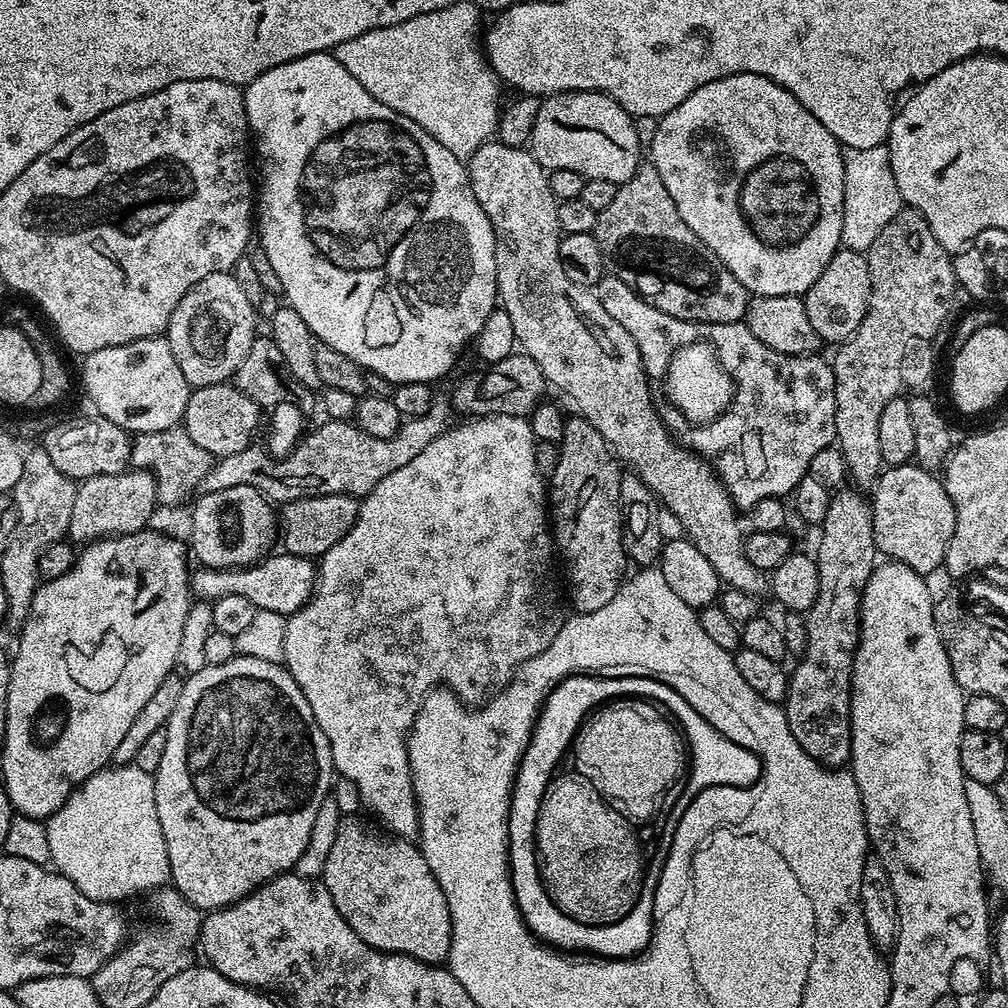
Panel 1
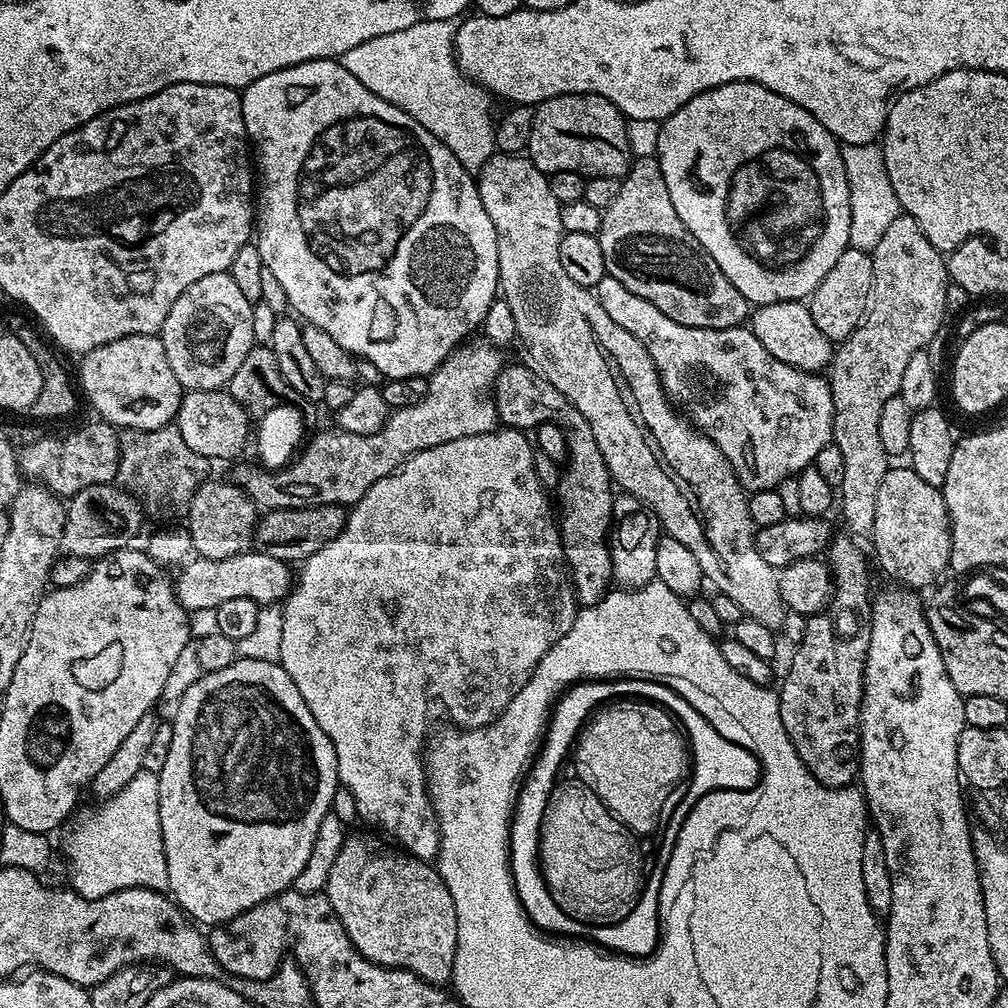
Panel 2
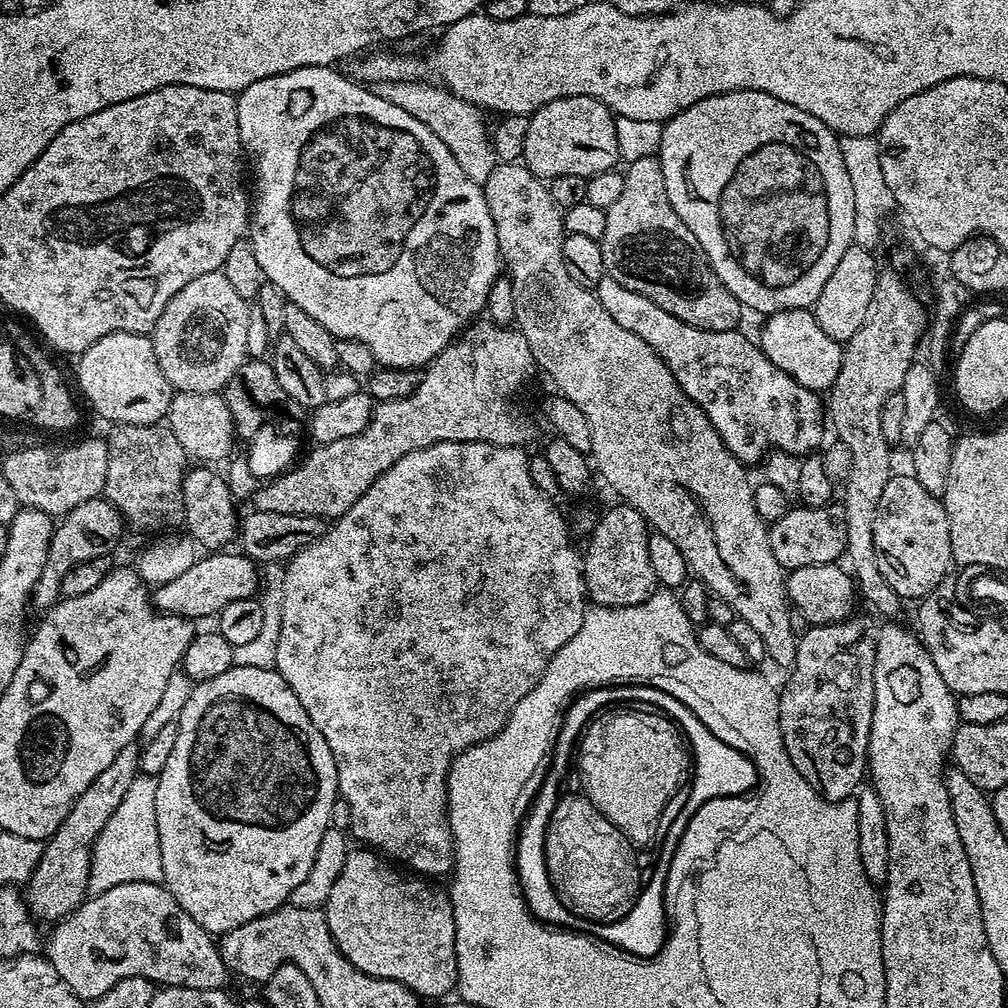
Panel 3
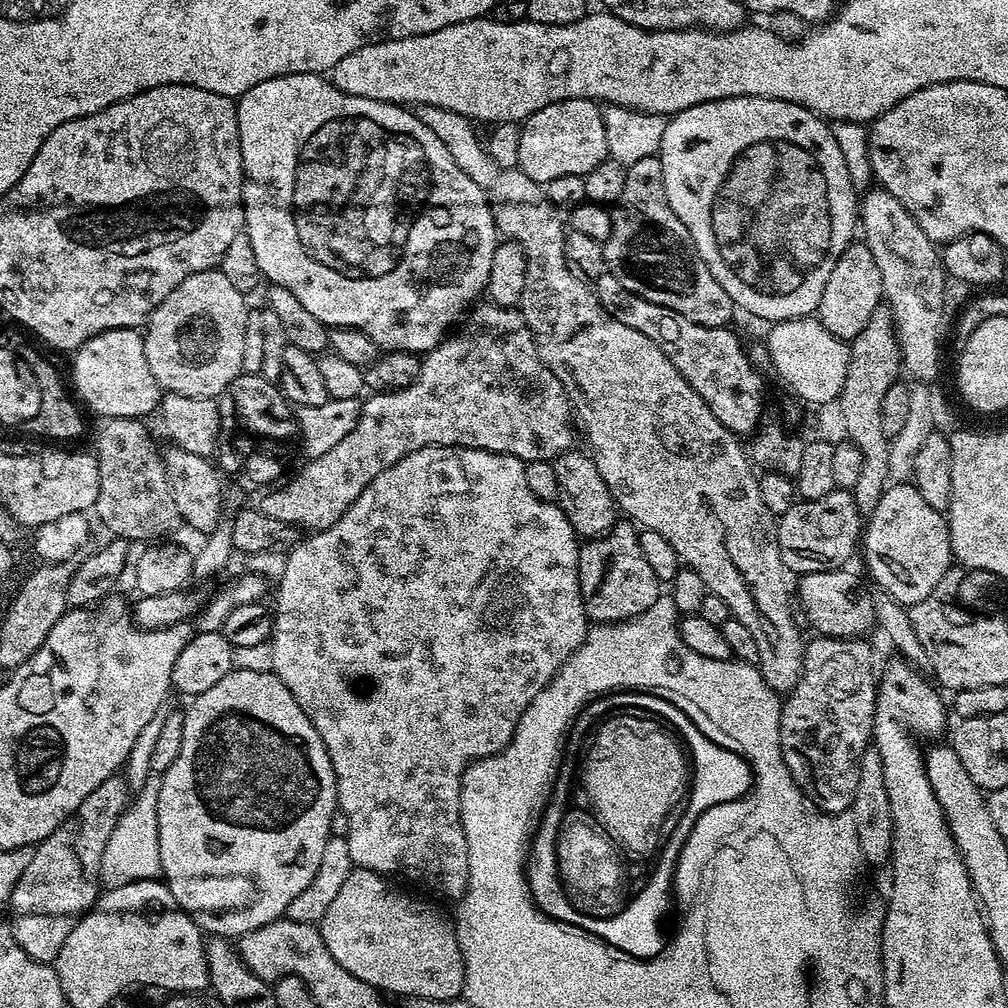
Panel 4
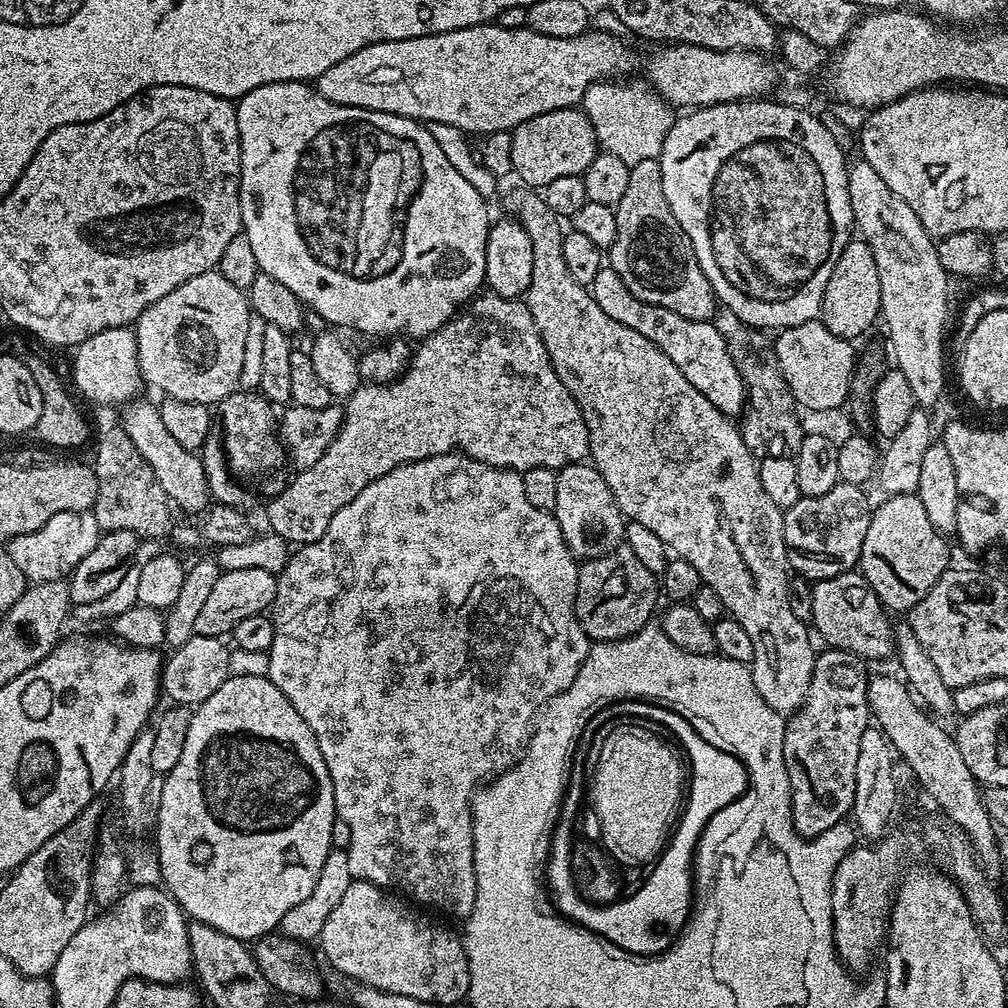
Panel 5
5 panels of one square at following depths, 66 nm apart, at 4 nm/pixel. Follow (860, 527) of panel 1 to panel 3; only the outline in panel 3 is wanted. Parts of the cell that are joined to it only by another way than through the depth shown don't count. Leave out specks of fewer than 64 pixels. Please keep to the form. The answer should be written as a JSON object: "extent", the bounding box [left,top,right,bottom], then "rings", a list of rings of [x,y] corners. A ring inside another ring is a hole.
{"extent":[780,614,877,800],"rings":[[[853,614],[833,624],[809,626],[796,641],[796,657],[780,694],[780,729],[790,762],[806,782],[827,800],[855,797],[865,783],[868,766],[868,739],[874,712],[874,666],[876,665],[877,625],[868,614]]]}

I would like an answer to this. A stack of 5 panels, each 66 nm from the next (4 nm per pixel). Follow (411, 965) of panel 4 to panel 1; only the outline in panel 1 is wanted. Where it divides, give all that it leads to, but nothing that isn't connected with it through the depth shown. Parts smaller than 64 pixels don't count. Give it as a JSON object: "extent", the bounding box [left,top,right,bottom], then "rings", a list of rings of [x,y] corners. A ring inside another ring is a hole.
{"extent":[322,814,452,965],"rings":[[[352,814],[341,819],[334,847],[330,850],[330,858],[326,858],[322,873],[322,883],[326,890],[330,890],[330,898],[334,898],[338,914],[346,918],[362,942],[380,952],[401,952],[427,964],[443,965],[451,950],[452,928],[446,894],[442,892],[438,879],[431,873],[421,849],[411,839],[397,836],[371,819],[360,818]]]}

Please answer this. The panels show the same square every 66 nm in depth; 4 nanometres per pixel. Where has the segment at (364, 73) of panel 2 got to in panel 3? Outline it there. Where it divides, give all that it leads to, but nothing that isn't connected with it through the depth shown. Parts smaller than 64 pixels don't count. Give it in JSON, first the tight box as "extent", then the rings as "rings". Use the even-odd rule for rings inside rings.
{"extent":[378,82,498,186],"rings":[[[432,82],[381,84],[378,91],[382,98],[386,98],[386,102],[394,102],[394,106],[402,106],[402,110],[418,118],[422,126],[430,126],[430,130],[434,130],[434,134],[438,134],[438,138],[446,142],[446,150],[450,150],[450,154],[458,158],[458,166],[466,170],[466,174],[474,183],[483,186],[486,178],[490,178],[498,161],[496,152],[492,149],[489,125],[484,125],[485,113],[477,105],[458,98],[447,88]]]}

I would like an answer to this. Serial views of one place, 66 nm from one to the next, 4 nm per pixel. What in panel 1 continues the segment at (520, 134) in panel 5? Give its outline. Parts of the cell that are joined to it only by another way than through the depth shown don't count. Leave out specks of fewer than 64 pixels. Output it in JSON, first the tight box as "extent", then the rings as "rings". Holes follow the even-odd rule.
{"extent":[530,92,642,184],"rings":[[[553,92],[540,100],[538,118],[534,122],[534,134],[530,151],[546,170],[578,170],[589,180],[606,178],[606,182],[625,184],[642,163],[642,145],[638,138],[636,120],[617,100],[604,92]]]}

